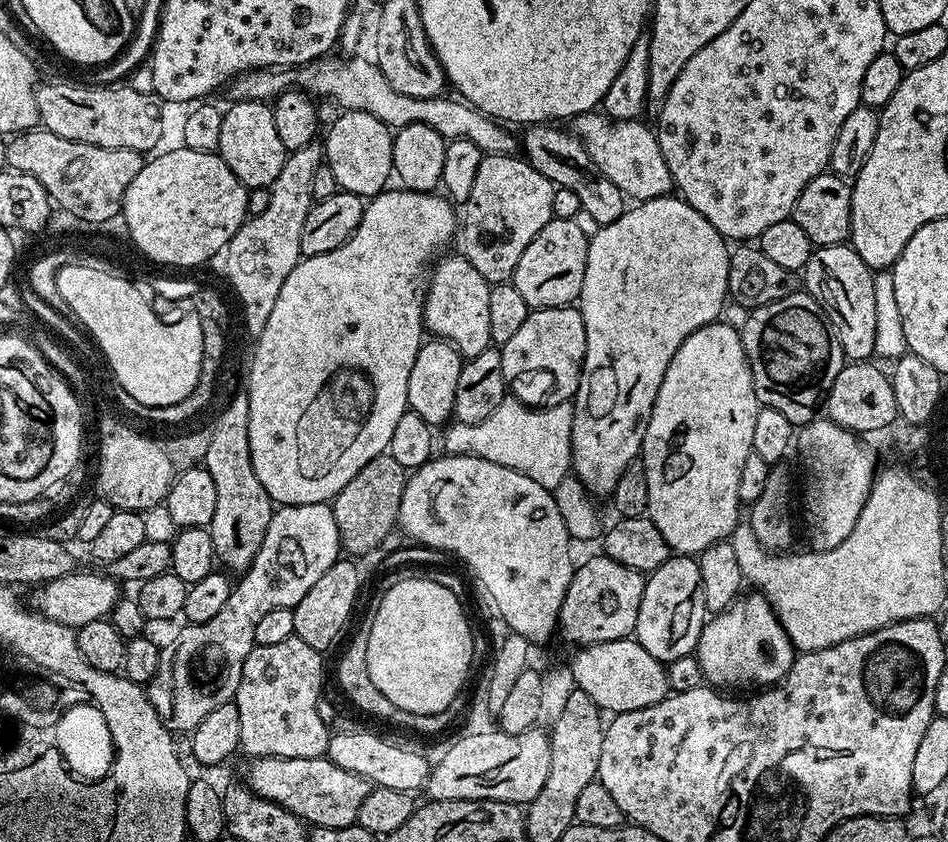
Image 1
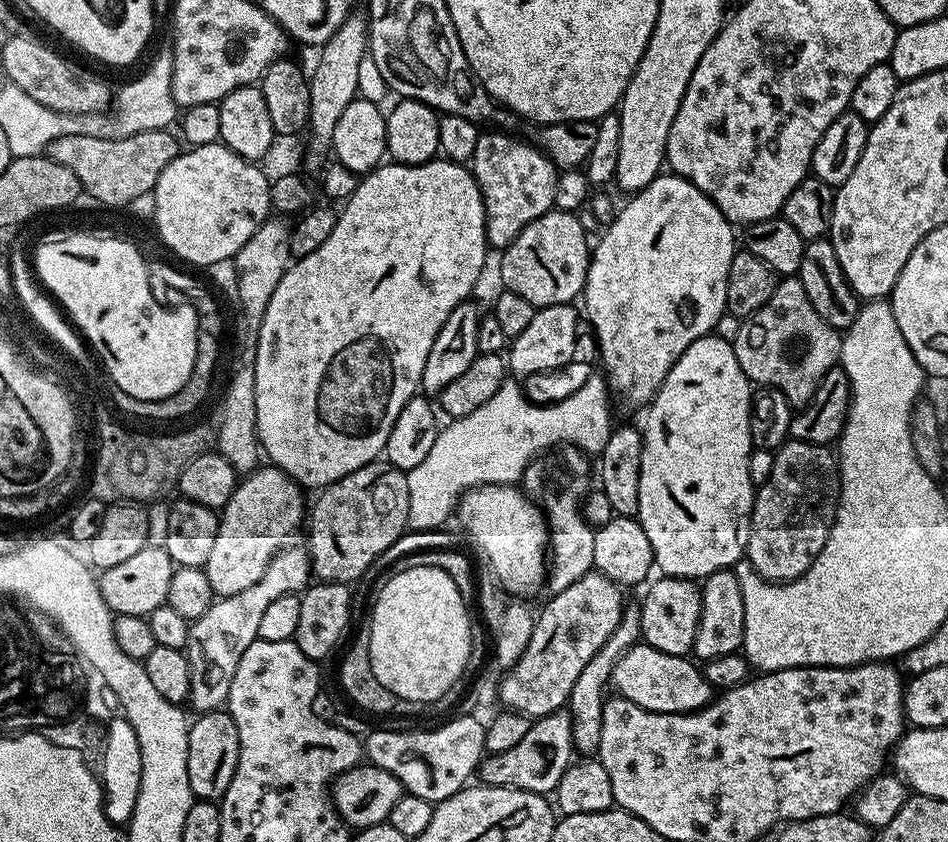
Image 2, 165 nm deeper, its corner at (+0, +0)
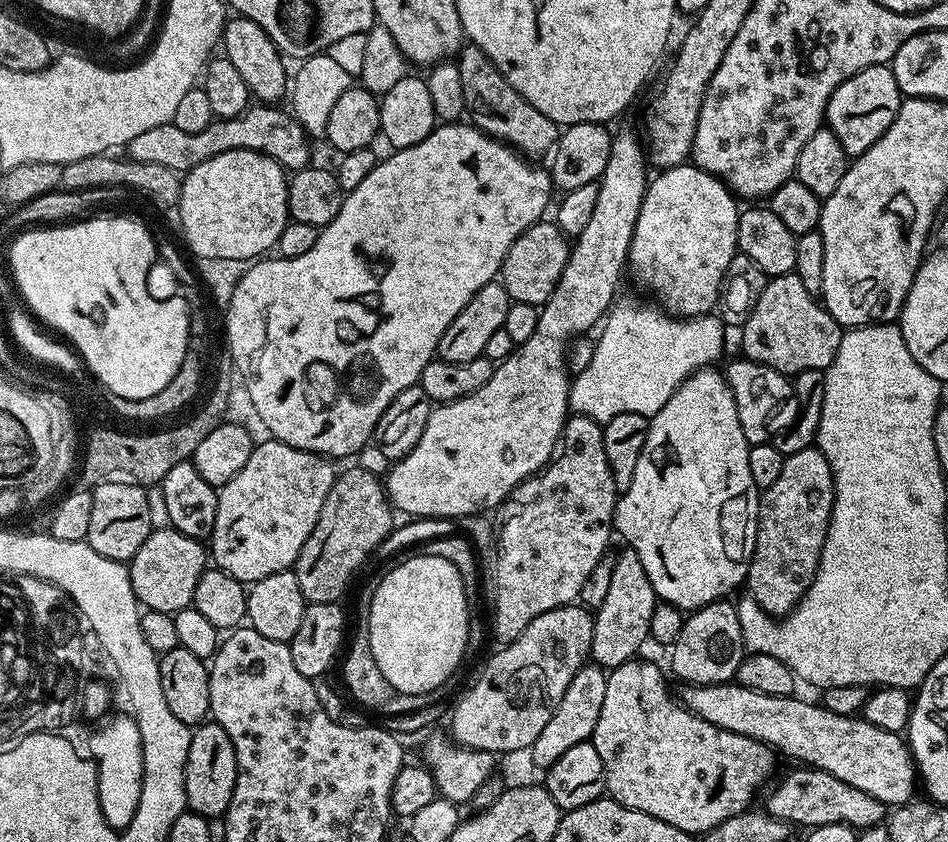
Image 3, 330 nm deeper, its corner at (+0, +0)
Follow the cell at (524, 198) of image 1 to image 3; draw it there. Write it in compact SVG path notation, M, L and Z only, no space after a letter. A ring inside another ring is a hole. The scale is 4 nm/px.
M468 42L460 49L458 74L462 74L462 90L466 94L466 106L468 107L466 116L475 128L481 128L485 134L493 136L495 140L503 140L504 143L528 158L544 155L547 157L555 149L561 129L550 118L546 118L546 114L541 114L534 106L530 106L530 102L526 102L526 98L522 98L522 94L518 94L518 90L514 90L510 82L506 82L502 70L498 70L498 66L490 62L488 55L478 45Z

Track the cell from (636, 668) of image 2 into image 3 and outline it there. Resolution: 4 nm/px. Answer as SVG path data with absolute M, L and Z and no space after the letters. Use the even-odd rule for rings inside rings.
M735 682L727 684L684 684L678 699L694 715L734 734L767 744L781 757L789 756L801 765L834 774L846 786L858 786L865 794L874 794L886 806L909 803L918 788L916 762L907 739L899 732L882 730L859 715L831 713L820 702L807 704L793 694L774 698L758 694Z

